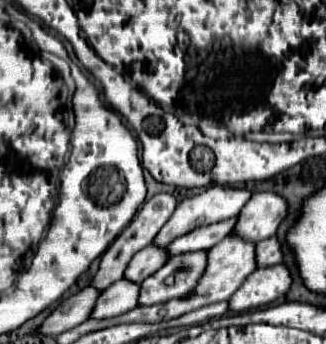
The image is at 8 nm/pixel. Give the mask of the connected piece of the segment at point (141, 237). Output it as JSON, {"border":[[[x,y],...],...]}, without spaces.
{"border":[[[157,193],[157,195],[153,195],[149,201],[145,201],[143,207],[141,207],[141,211],[135,215],[135,219],[123,229],[123,233],[121,233],[121,235],[113,241],[113,245],[105,251],[105,255],[103,255],[103,259],[101,259],[101,267],[99,267],[99,271],[97,271],[95,279],[93,279],[93,285],[99,287],[99,289],[105,289],[107,285],[111,285],[111,283],[115,283],[117,279],[121,279],[121,277],[123,277],[123,271],[125,271],[125,267],[127,267],[127,263],[131,261],[131,257],[133,257],[139,249],[143,249],[143,247],[147,247],[147,245],[153,243],[153,239],[155,239],[155,235],[159,233],[159,229],[161,229],[161,227],[169,221],[169,217],[173,215],[175,207],[177,207],[177,201],[175,201],[175,197],[169,195],[169,193]]]}

